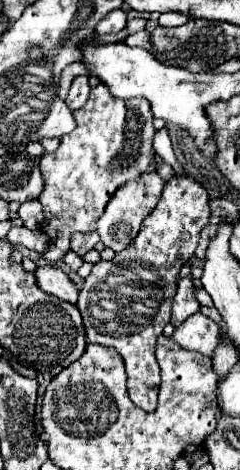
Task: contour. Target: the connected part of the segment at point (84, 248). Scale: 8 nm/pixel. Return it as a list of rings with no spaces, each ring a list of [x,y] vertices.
[[[85,232],[85,234],[73,234],[71,238],[71,250],[79,256],[85,256],[89,250],[95,248],[95,244],[99,242],[99,234],[97,232]]]

